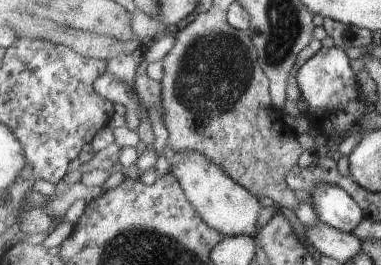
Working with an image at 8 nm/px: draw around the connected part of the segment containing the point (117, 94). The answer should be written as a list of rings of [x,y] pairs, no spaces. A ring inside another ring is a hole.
[[[107,70],[98,77],[94,86],[104,98],[122,104],[125,110],[123,117],[126,127],[136,132],[141,118],[139,118],[138,95],[134,85],[121,81],[114,73]]]

